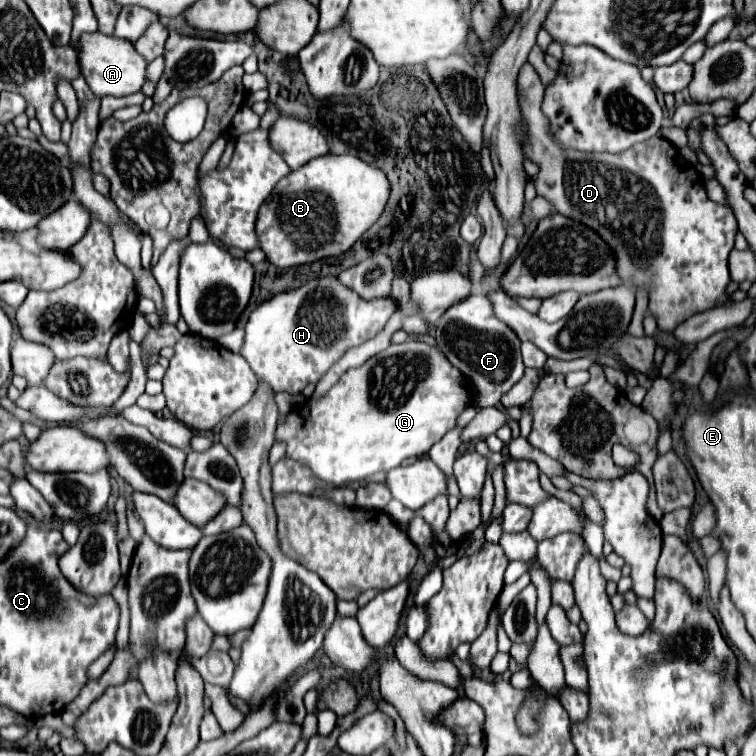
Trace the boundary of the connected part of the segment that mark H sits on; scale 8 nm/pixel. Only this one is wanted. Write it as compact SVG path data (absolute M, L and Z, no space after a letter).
M336 277L314 279L294 291L278 293L276 297L264 301L250 313L240 355L248 361L256 379L260 383L266 383L274 393L278 391L300 393L306 387L306 383L316 383L332 367L332 363L338 361L338 357L346 349L362 345L366 339L372 339L386 325L392 313L394 313L394 301L390 297L366 301L360 299L354 291L340 287Z

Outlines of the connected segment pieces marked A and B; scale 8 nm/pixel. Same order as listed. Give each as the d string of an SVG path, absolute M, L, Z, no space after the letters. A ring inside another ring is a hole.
M96 33L96 35L84 35L84 39L80 39L80 51L78 51L78 63L80 63L80 71L84 71L90 89L98 95L114 95L114 97L122 97L122 95L130 95L142 89L142 85L148 81L148 61L132 47L130 41L124 39L112 39L108 35Z
M328 153L320 159L312 159L312 163L306 163L304 167L300 167L300 171L292 171L286 179L282 179L276 185L276 191L272 191L268 203L260 207L260 215L256 221L260 247L266 253L268 261L276 267L292 267L326 257L340 257L372 227L372 223L376 223L382 217L388 199L390 181L384 175L384 171L360 161L354 155Z

